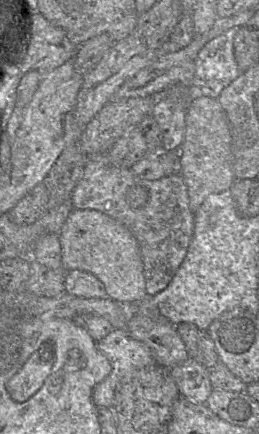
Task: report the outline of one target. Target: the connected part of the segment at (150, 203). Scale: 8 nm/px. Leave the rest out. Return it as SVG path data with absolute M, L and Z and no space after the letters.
M106 154L94 155L87 159L82 177L72 192L71 203L73 209L100 211L130 229L139 243L148 295L156 295L169 285L186 256L195 225L188 189L179 172L157 180L145 180L135 176L131 169L111 165Z

